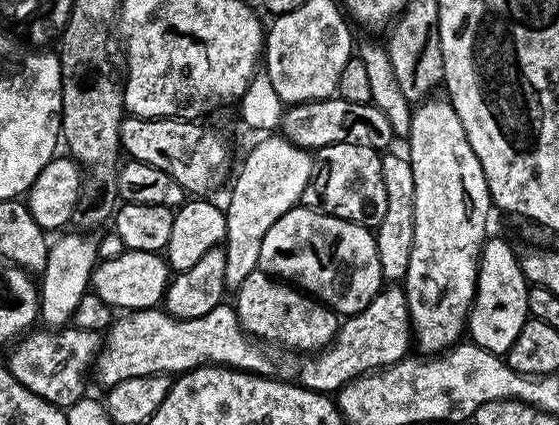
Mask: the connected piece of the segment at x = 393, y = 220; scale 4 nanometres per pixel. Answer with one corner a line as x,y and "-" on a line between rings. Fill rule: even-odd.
405,153
382,154
384,172
384,196
388,196
388,208
384,208
384,220
373,231
376,256
380,260
382,277
387,283
398,284
406,277
408,260
412,260
414,239
414,205
416,204
416,176
412,176
412,164

